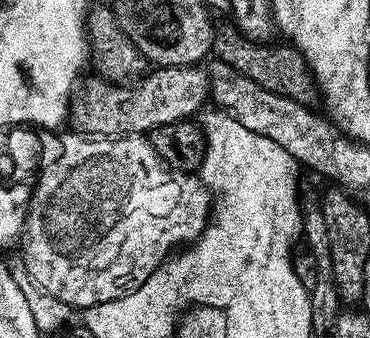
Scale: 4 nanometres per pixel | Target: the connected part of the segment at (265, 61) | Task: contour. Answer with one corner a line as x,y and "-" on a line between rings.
227,22
222,28
220,25
214,31
212,55
218,60
227,62
227,66
239,70
239,74
259,82
259,86
263,86
280,96
291,98
300,104
312,105
314,103
312,100
316,101
319,96
317,79
314,78
309,63
305,61
301,51
296,46
290,46
285,42
281,42
278,48
273,47
268,43
253,43
232,23

